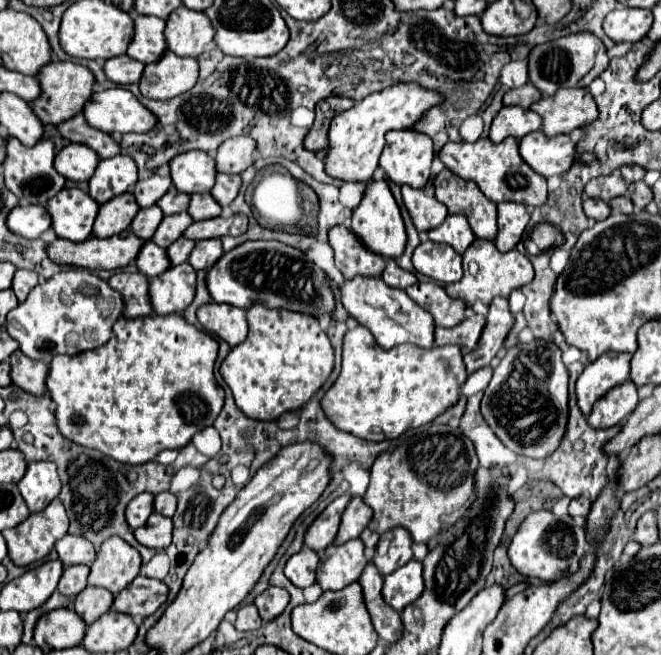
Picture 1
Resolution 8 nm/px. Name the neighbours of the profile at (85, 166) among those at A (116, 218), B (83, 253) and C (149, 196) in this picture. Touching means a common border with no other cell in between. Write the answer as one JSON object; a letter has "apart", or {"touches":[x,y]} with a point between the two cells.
{"A":"apart","B":"apart","C":"apart"}

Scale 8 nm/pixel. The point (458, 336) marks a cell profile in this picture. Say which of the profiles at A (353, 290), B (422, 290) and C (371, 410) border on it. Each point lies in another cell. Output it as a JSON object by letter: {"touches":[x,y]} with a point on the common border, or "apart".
{"A":{"touches":[434,336]},"B":{"touches":[449,327]},"C":{"touches":[452,344]}}

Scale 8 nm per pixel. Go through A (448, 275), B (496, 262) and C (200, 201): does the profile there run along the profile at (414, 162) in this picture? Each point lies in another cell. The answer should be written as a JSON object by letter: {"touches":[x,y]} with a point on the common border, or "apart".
{"A":"apart","B":"apart","C":"apart"}

